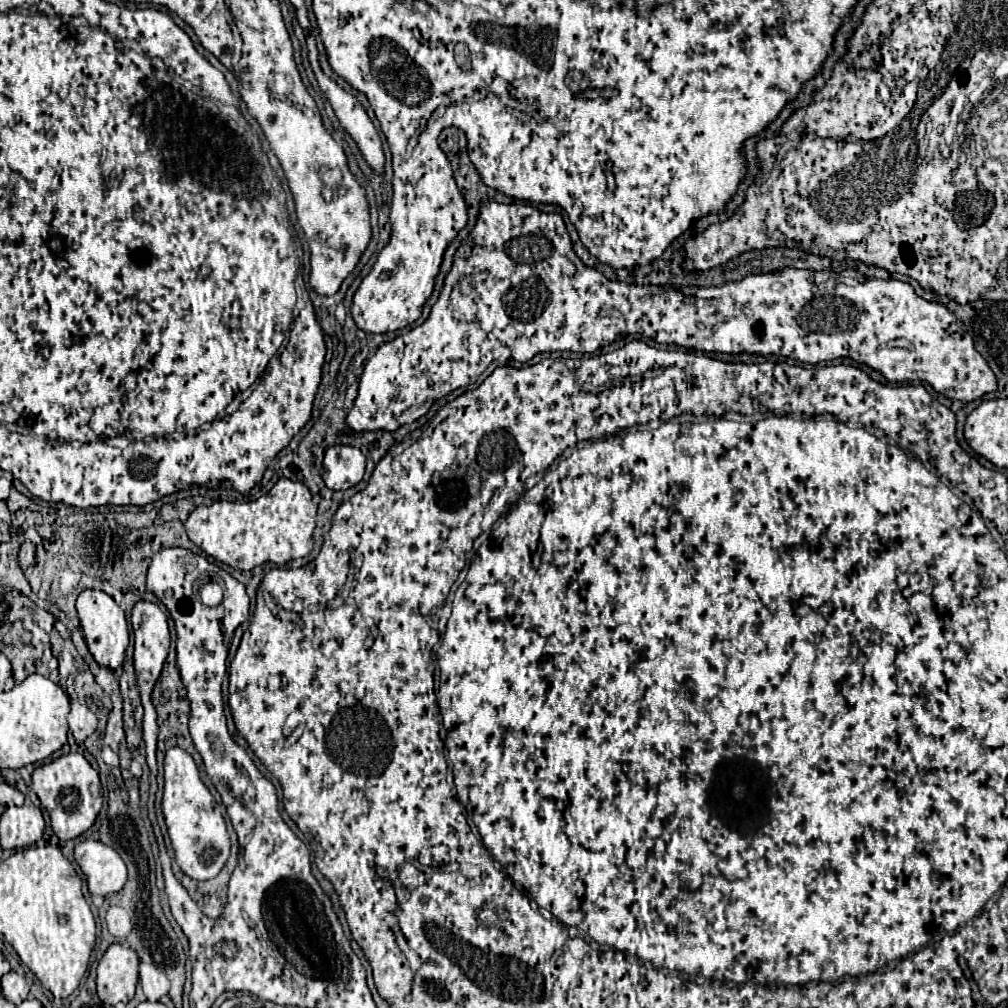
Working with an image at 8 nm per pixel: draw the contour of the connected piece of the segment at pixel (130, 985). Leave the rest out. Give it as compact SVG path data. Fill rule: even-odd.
M112 944L98 962L98 998L106 1004L128 1002L138 982L138 956L126 944Z

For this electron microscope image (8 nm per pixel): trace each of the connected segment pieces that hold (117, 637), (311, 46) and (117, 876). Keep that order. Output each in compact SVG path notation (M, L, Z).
M84 590L84 592L80 592L80 596L76 600L76 610L78 610L78 620L80 620L80 628L84 632L86 644L90 648L92 656L96 658L96 662L110 670L120 668L124 662L126 646L128 646L128 622L126 622L126 614L122 612L122 608L106 592Z
M306 36L306 46L308 46L308 60L310 60L310 66L312 66L314 76L316 76L316 80L318 80L318 86L320 86L320 90L326 94L326 98L330 100L330 104L332 104L332 108L334 108L334 112L336 112L340 124L342 124L342 128L352 136L352 140L356 142L360 154L362 154L364 160L368 162L368 166L370 166L376 174L384 174L384 162L386 162L386 158L384 158L384 152L382 152L382 140L380 140L380 134L378 134L378 130L374 128L372 120L368 118L366 110L362 108L362 104L360 104L352 94L344 92L334 80L330 80L328 76L324 76L324 72L322 72L322 68L320 68L320 62L318 62L318 50L316 50L316 40L314 40L314 36Z
M80 840L74 848L74 860L82 868L92 896L112 896L126 884L126 864L114 848L100 840Z

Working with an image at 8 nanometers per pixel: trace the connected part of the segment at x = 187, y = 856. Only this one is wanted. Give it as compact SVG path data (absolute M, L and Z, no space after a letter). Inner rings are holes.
M174 746L166 752L164 758L164 798L162 812L168 826L168 836L174 848L174 856L184 874L194 880L214 878L228 860L230 838L218 804L214 802L210 790L200 780L198 768L192 756Z

